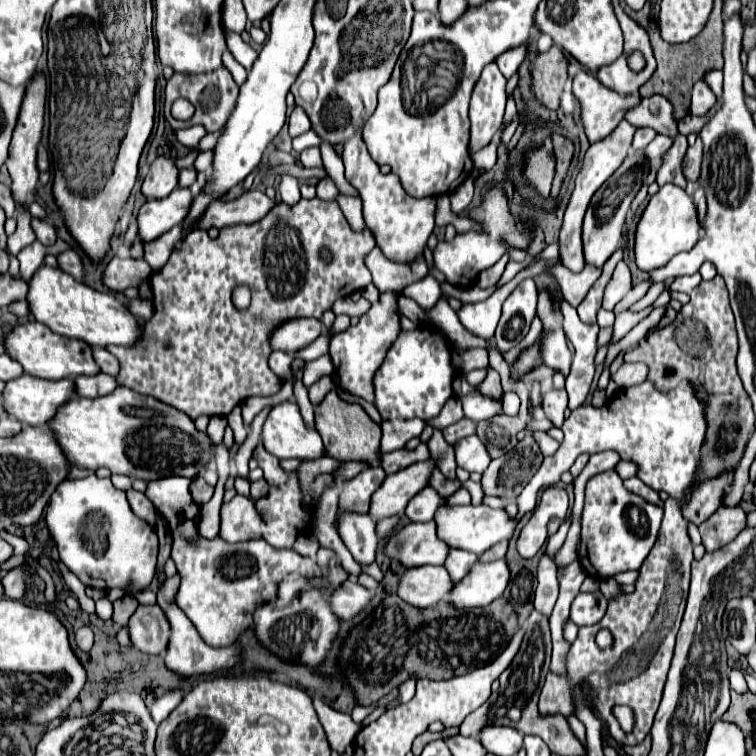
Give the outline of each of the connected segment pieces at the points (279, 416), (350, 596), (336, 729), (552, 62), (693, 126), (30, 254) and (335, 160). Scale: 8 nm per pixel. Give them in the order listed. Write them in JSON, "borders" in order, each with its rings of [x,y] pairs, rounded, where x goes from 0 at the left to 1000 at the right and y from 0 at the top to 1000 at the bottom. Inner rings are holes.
{"borders":[[[[374,530],[358,541],[345,570],[348,591],[366,607],[422,607],[427,586],[419,570],[403,565],[396,538],[388,530]]],[[[462,766],[456,771],[451,771],[446,779],[438,782],[435,787],[435,798],[438,798],[438,808],[448,816],[448,819],[464,819],[467,813],[472,813],[485,798],[491,795],[491,784],[472,774],[464,771]]],[[[414,925],[414,933],[417,933],[419,948],[422,948],[422,954],[430,964],[430,972],[433,972],[433,980],[435,980],[438,991],[443,991],[446,996],[454,996],[459,985],[464,985],[467,975],[472,972],[472,967],[478,962],[472,956],[467,956],[462,946],[438,938],[425,925]]],[[[737,60],[721,70],[710,70],[702,81],[702,123],[724,144],[739,142],[750,104],[750,78]]],[[[948,134],[946,139],[938,146],[935,152],[931,152],[930,155],[919,155],[914,151],[910,151],[906,156],[899,159],[897,164],[897,173],[902,179],[911,179],[914,176],[925,177],[925,173],[930,169],[930,165],[938,160],[940,155],[948,148],[948,144],[954,138]]],[[[46,319],[46,321],[41,321],[38,327],[33,327],[33,329],[25,332],[22,343],[25,343],[25,348],[28,348],[28,366],[30,366],[33,372],[41,369],[41,364],[54,353],[60,335],[62,335],[62,329],[60,329],[52,319]]],[[[430,187],[422,192],[422,197],[425,197],[425,205],[427,205],[430,226],[443,239],[446,250],[456,253],[459,258],[472,258],[472,253],[467,253],[467,247],[462,247],[459,237],[454,234],[454,216],[451,216],[451,208],[446,205],[446,200],[435,189],[430,189]]]]}

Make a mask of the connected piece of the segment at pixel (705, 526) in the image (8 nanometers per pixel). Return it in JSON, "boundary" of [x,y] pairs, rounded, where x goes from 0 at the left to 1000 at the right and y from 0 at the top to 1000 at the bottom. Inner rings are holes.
{"boundary":[[[978,668],[951,671],[933,692],[925,694],[930,721],[935,729],[943,729],[970,716],[980,700],[985,700],[985,676]]]}

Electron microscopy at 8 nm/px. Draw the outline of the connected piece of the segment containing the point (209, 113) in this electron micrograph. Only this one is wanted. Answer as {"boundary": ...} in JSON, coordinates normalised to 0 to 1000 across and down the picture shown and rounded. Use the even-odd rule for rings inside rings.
{"boundary":[[[292,89],[276,99],[229,99],[221,112],[218,112],[218,139],[216,139],[216,152],[221,157],[221,163],[229,168],[229,171],[245,171],[245,168],[253,168],[253,165],[269,165],[274,176],[284,176],[295,168],[295,160],[300,157],[300,149],[303,144],[308,144],[308,136],[313,134],[313,120],[316,115],[311,112],[311,107],[306,104],[306,97]],[[231,131],[247,131],[253,134],[253,139],[258,142],[258,149],[253,157],[247,160],[237,160],[237,157],[229,157],[226,155],[226,136]]]}

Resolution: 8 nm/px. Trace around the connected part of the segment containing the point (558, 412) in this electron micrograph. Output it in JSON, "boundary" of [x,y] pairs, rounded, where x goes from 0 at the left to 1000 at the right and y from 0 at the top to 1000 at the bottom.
{"boundary":[[[729,515],[718,522],[718,544],[734,560],[734,565],[742,565],[747,541],[750,541],[750,517],[747,515]]]}

